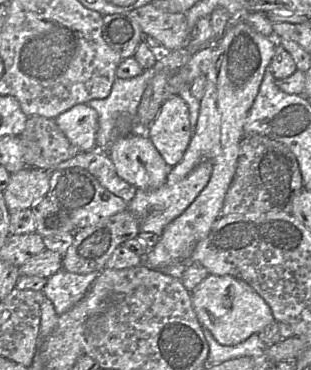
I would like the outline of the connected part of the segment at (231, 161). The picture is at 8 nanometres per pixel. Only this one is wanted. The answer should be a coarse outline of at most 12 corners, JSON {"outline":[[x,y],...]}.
{"outline":[[244,22],[217,41],[194,134],[166,182],[212,173],[142,264],[189,262],[221,216],[276,44]]}

